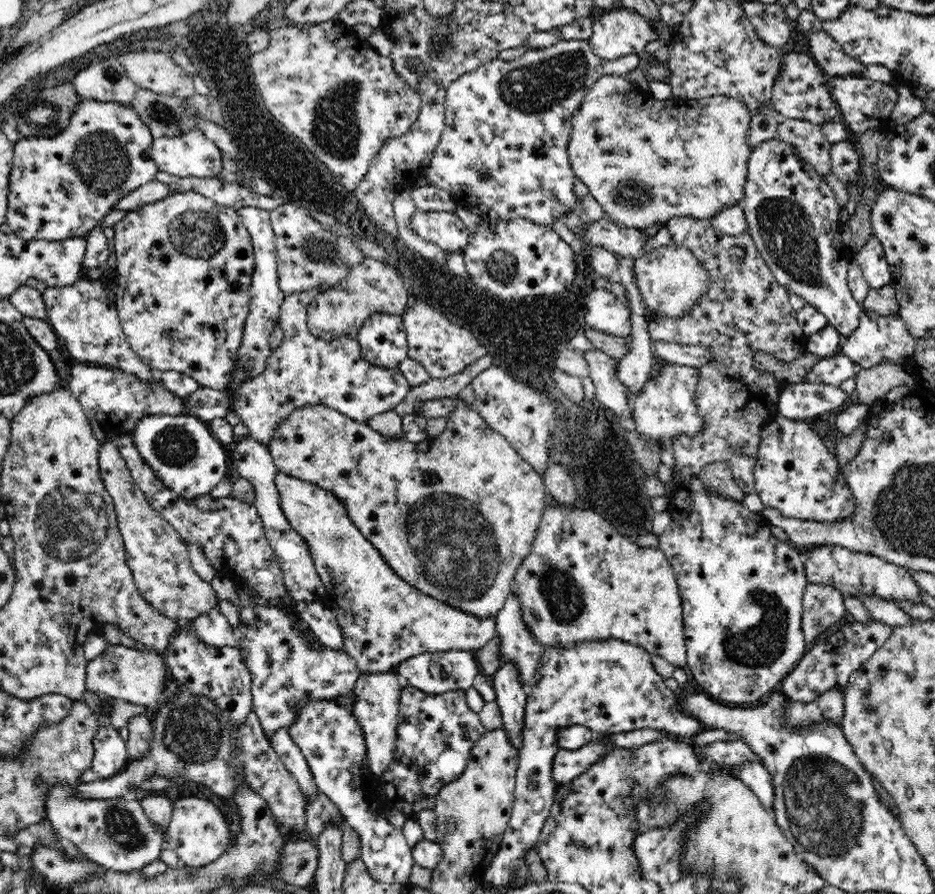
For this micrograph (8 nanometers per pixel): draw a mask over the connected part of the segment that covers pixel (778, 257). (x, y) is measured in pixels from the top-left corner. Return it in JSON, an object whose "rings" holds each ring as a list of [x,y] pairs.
{"rings":[[[778,138],[762,140],[750,156],[742,208],[748,220],[748,234],[754,238],[776,282],[818,308],[830,320],[828,326],[842,334],[842,340],[852,336],[866,308],[854,300],[848,286],[850,254],[840,240],[840,206],[826,178],[818,176],[810,164],[804,164],[792,144],[784,144]]]}

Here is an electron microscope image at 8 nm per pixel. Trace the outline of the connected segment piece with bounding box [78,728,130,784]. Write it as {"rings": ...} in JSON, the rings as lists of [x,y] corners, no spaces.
{"rings":[[[98,728],[94,740],[96,740],[94,766],[80,776],[78,784],[114,778],[130,762],[126,740],[120,738],[120,732],[116,728]]]}

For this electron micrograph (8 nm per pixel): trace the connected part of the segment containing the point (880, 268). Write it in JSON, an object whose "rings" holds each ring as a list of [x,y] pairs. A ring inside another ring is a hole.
{"rings":[[[876,238],[868,240],[864,248],[854,254],[854,258],[860,264],[870,288],[882,288],[886,284],[892,284],[892,274],[884,254],[884,246]]]}

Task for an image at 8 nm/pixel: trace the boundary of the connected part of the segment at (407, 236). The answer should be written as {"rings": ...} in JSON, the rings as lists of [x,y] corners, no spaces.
{"rings":[[[412,192],[396,194],[392,204],[394,204],[394,220],[396,220],[396,226],[398,226],[398,234],[404,240],[404,244],[410,250],[418,252],[422,258],[446,264],[448,254],[442,248],[438,248],[436,244],[432,244],[428,240],[422,240],[416,232],[412,232],[412,222],[414,222],[414,216],[418,214],[418,206],[416,206]]]}

